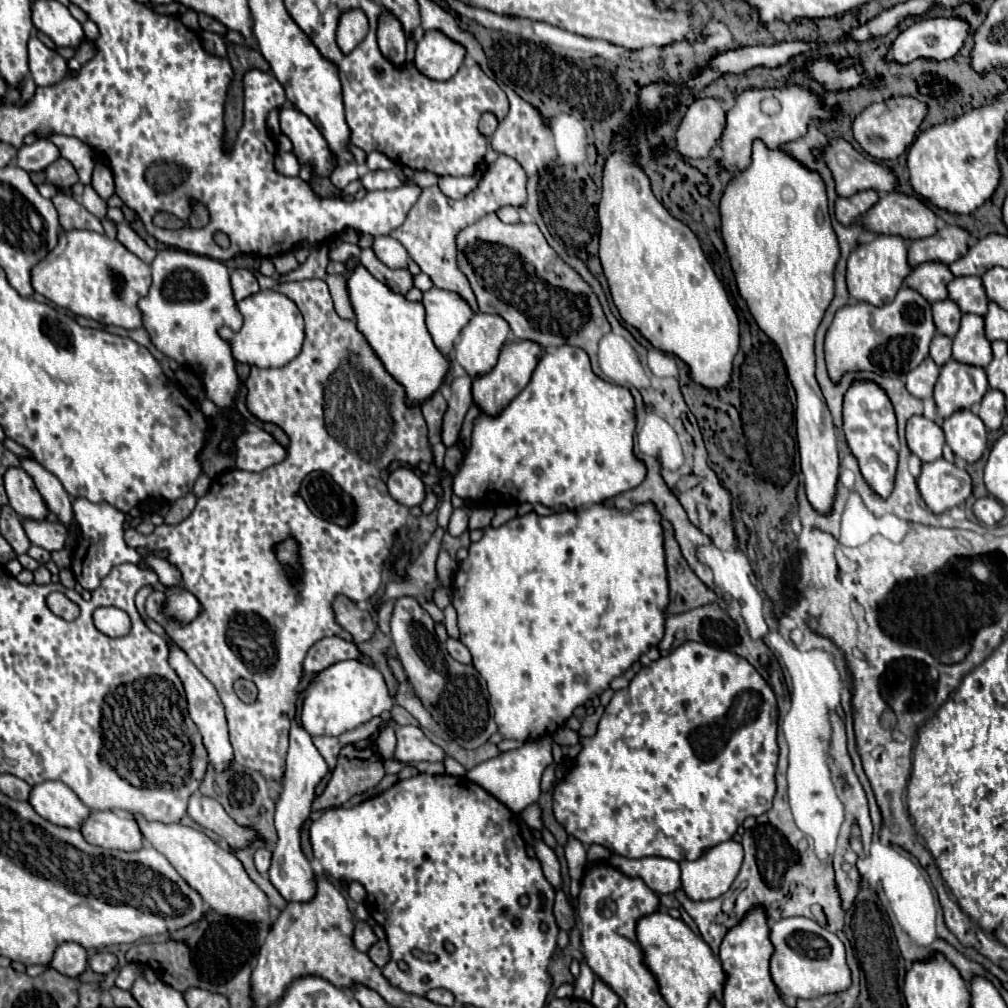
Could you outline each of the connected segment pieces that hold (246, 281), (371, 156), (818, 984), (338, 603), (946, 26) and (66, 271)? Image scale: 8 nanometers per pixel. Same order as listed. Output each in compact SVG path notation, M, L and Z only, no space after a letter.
M238 269L238 271L232 271L230 275L230 285L232 285L232 293L234 293L234 299L240 301L256 291L260 291L258 287L258 281L256 277L252 275L250 269Z
M372 151L366 155L366 167L368 169L394 169L396 163L390 161L386 155L378 153L378 151Z
M808 917L780 919L770 927L774 953L770 957L770 975L780 991L800 999L812 999L824 993L838 993L850 987L850 969L846 965L844 943Z
M336 595L334 617L338 619L338 625L352 635L354 643L368 641L376 631L376 623L372 621L372 615L366 609L362 611L358 603L354 603L352 599L346 599L346 595Z
M920 19L908 29L904 29L896 41L888 47L886 63L912 63L916 59L932 59L932 61L944 61L958 53L958 49L964 45L964 39L968 35L968 25L960 19Z
M86 229L60 231L58 247L54 247L54 251L46 255L46 259L40 259L32 267L30 281L36 293L44 295L58 307L70 309L74 315L88 317L104 325L116 325L122 329L142 327L142 319L140 319L140 311L136 303L150 289L150 265L146 265L142 259L130 253L118 239L110 239L106 235L100 235L96 231L86 231Z

